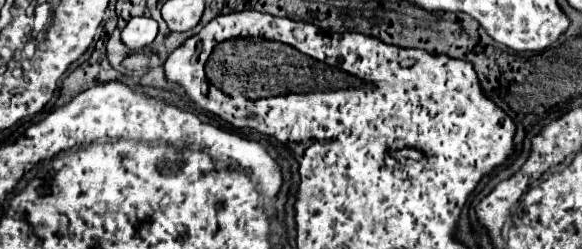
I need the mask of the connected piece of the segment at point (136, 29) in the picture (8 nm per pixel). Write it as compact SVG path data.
M132 17L128 25L122 29L122 41L130 49L142 49L154 41L158 33L158 23L150 17Z

